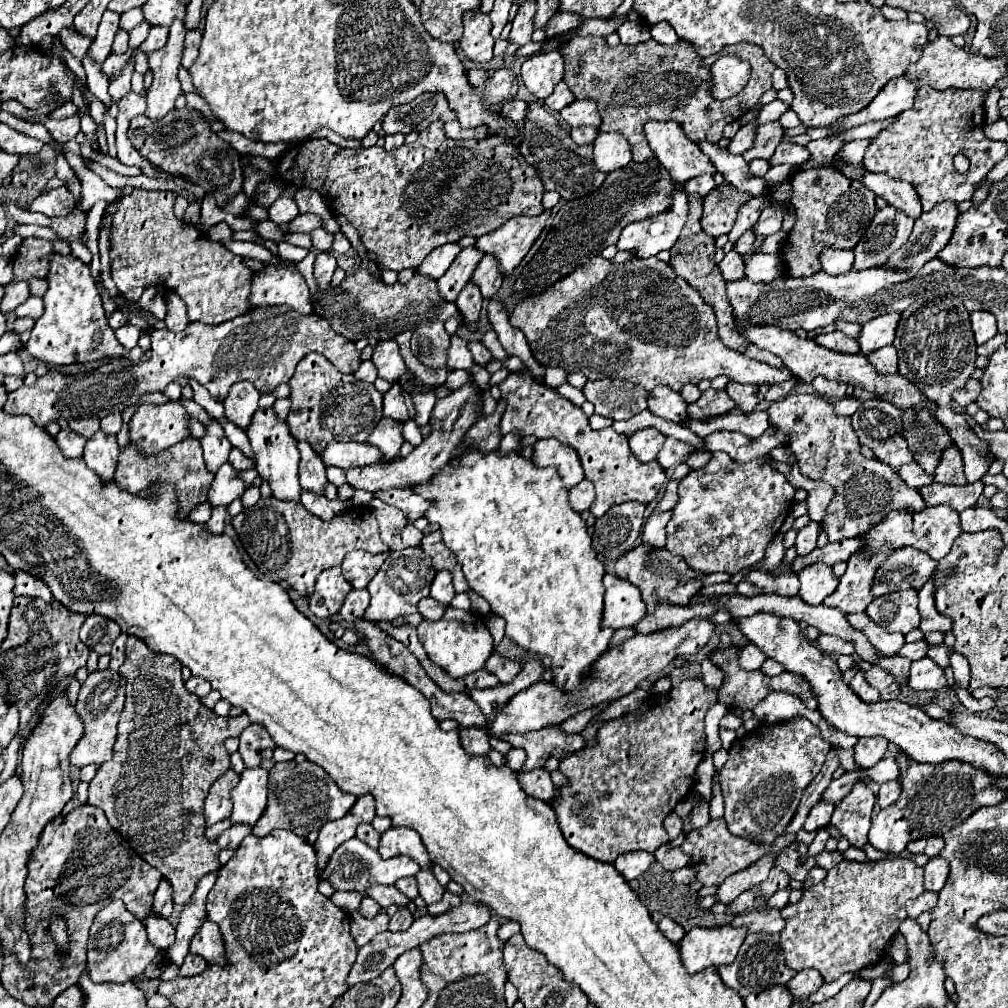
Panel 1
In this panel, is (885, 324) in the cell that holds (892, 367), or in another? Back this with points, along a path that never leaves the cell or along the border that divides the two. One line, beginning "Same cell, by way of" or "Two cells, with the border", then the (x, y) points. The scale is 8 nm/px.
Two cells, with the border (867, 357), (868, 355), (870, 355), (871, 352), (878, 351), (878, 349), (882, 349), (882, 347), (892, 345)

